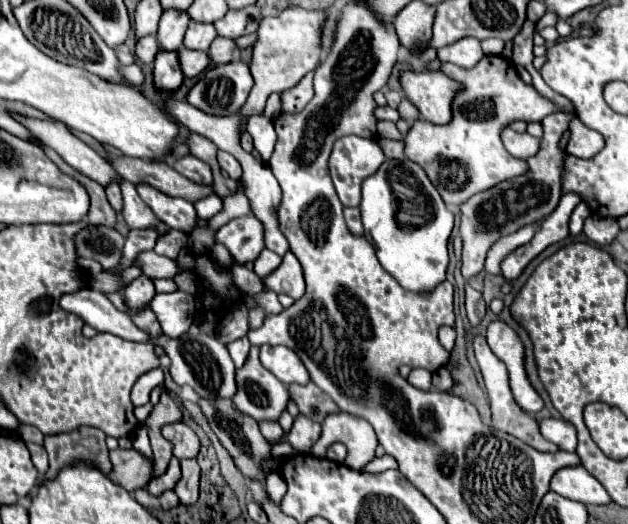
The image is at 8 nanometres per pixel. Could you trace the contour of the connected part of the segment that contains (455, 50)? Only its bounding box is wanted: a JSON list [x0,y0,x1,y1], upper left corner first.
[436,38,484,68]

